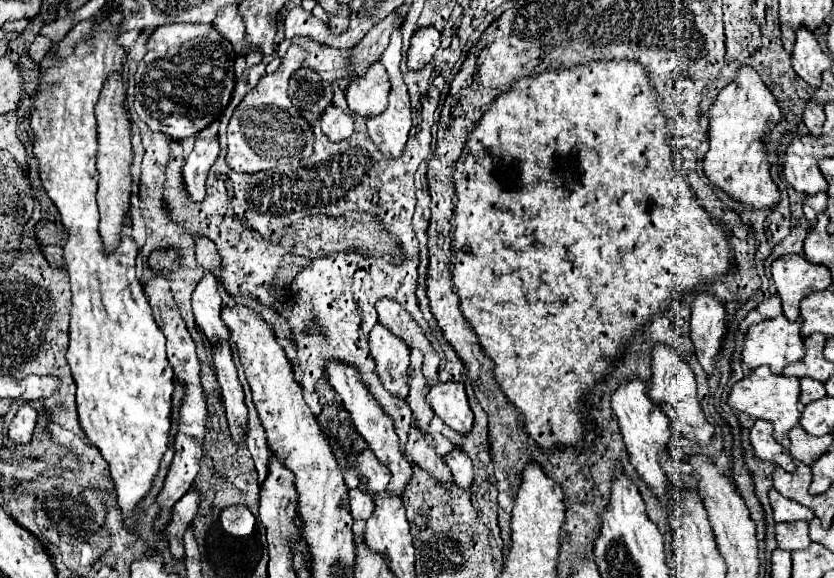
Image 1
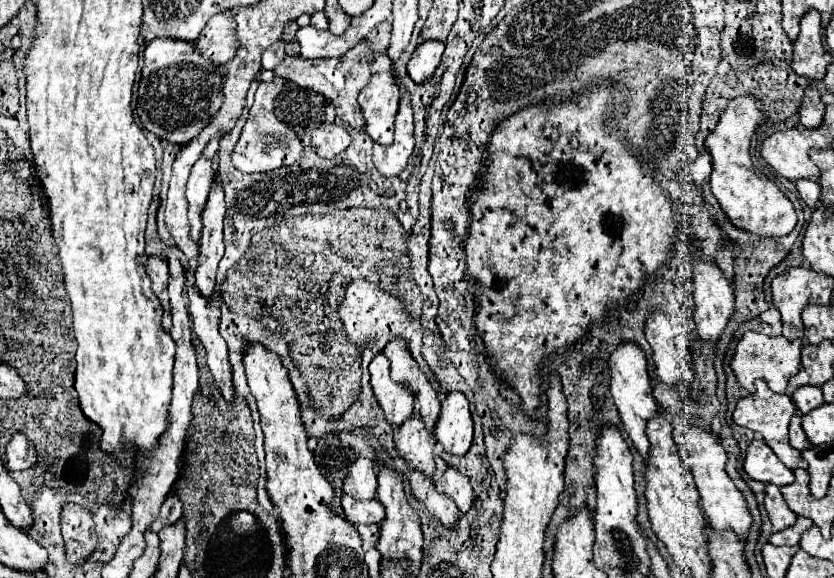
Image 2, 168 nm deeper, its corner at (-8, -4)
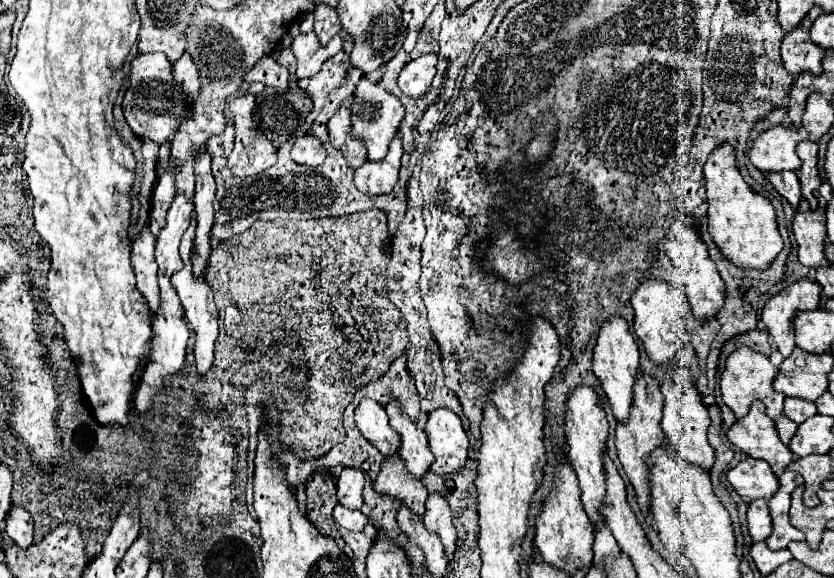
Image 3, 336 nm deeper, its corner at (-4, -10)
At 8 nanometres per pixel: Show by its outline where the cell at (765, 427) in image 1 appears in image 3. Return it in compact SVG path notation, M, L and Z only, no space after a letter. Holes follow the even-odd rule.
M751 456L741 460L735 468L727 472L727 482L745 500L755 500L755 498L769 500L779 490L779 480L773 474L773 470L769 470L769 464L765 460L757 460Z

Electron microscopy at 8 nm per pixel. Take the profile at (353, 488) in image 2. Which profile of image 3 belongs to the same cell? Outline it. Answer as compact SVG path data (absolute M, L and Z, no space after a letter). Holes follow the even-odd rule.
M345 468L337 480L337 498L345 508L361 508L363 506L363 484L365 472L359 468Z

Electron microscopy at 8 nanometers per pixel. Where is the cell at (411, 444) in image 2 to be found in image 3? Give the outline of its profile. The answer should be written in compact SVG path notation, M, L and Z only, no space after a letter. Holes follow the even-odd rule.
M399 454L385 456L381 472L375 480L375 490L391 494L399 502L409 504L409 508L413 508L413 512L419 516L425 512L425 502L429 496L427 486L405 468L405 460Z

